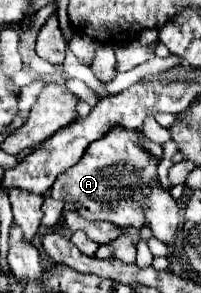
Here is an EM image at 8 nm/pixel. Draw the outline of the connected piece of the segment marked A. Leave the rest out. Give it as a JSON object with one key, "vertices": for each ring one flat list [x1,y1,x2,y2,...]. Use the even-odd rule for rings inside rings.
{"vertices":[[118,126,102,140,92,142,82,160,56,178,50,190,52,198,74,204,76,212,86,220,108,220,122,228,140,228,144,224,144,210,136,200,148,190,146,184,158,176,158,162,140,146,138,134,138,130]]}

